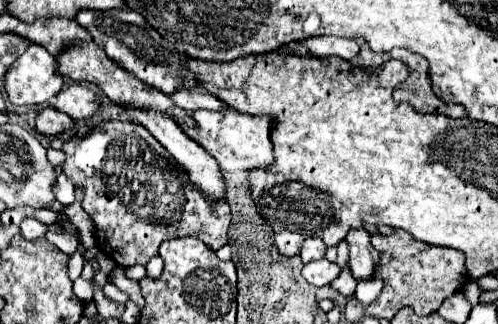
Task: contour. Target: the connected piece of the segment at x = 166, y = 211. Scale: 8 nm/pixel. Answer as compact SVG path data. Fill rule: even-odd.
M105 121L89 131L85 137L73 137L63 145L65 163L61 165L63 173L75 183L85 187L83 209L91 215L95 223L97 247L109 259L113 259L119 267L131 267L135 263L145 265L151 257L159 255L159 245L171 237L199 237L207 247L219 249L227 243L227 229L231 223L229 205L217 205L215 209L207 209L201 193L195 193L187 185L181 169L169 159L165 147L143 127L137 123L123 121Z

